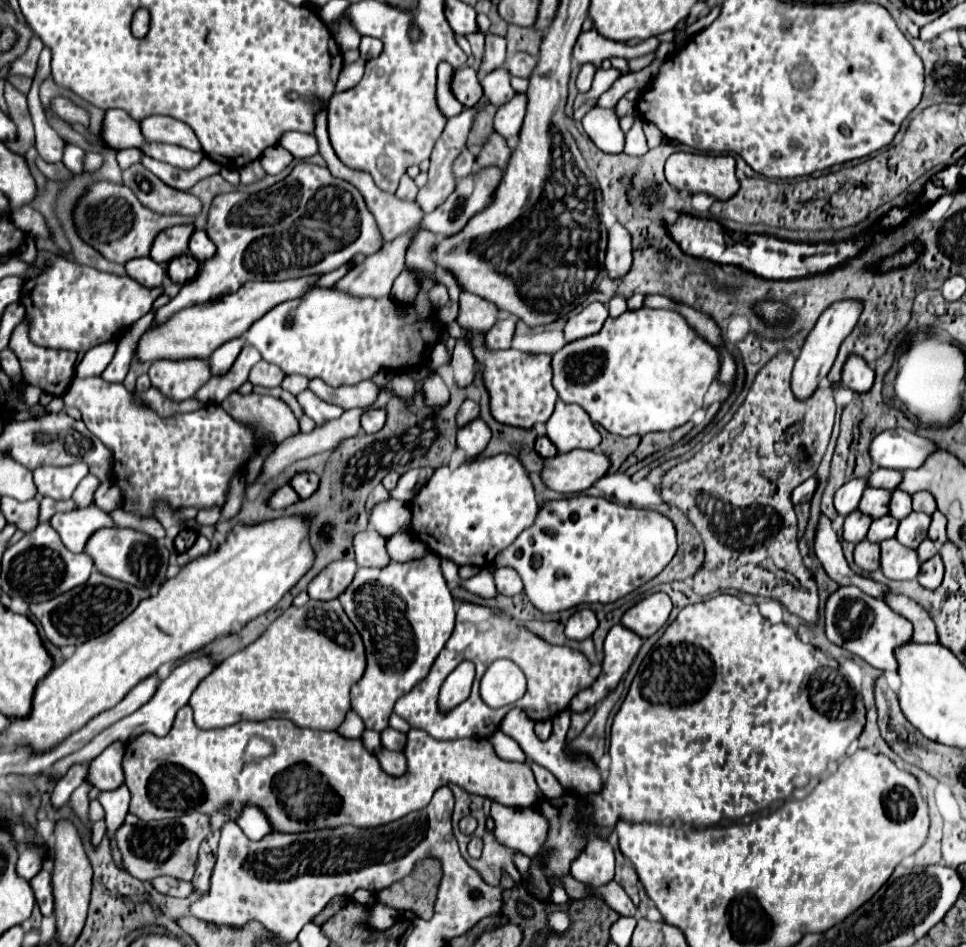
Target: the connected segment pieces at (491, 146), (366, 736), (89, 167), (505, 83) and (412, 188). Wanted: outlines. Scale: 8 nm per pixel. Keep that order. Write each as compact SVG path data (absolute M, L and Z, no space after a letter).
M496 133L490 135L484 145L480 147L478 155L476 155L476 165L478 167L486 167L486 165L498 165L498 167L506 167L508 159L512 155L512 149L504 143L504 139L500 139Z
M366 729L366 731L362 733L360 741L362 741L362 745L364 745L368 751L372 751L372 753L378 753L378 751L380 751L380 733Z
M86 151L86 157L84 157L84 173L92 175L100 167L102 167L102 155L98 155L98 152L92 153L92 151Z
M496 69L496 71L488 73L482 79L480 85L482 85L482 91L484 91L486 101L490 105L494 105L494 107L500 107L500 105L508 103L514 97L512 87L510 87L510 75L504 69Z
M402 175L402 179L400 179L400 187L398 187L398 191L396 191L396 197L398 197L398 199L408 199L408 201L414 201L416 191L418 191L416 183L414 183L408 175Z

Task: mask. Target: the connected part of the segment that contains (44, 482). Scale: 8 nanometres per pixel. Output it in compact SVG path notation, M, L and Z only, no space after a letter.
M74 463L68 467L38 467L34 473L34 485L38 487L38 493L52 499L70 499L78 483L88 475L86 463Z

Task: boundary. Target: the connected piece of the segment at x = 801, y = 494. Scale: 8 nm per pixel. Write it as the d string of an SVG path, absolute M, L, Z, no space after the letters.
M816 477L806 479L800 487L796 487L796 489L794 489L794 493L792 493L792 501L794 501L794 503L810 501L810 499L812 499L812 495L814 495L814 491L816 491L816 487L818 487L818 479L816 479Z

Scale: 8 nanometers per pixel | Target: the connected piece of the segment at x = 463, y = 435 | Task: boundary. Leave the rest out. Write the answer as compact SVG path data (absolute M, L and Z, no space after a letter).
M476 419L458 431L456 445L466 453L466 461L472 461L486 449L490 435L492 433L488 431L488 425L482 419Z

